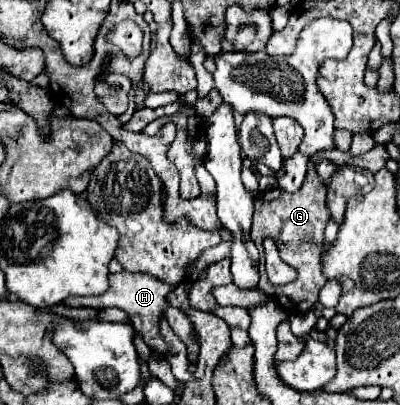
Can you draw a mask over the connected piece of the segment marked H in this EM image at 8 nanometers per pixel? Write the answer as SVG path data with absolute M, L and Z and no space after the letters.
M123 270L123 272L117 272L117 274L111 274L111 276L109 276L109 290L107 290L103 296L67 298L65 304L75 306L75 308L89 306L89 308L97 308L97 310L99 310L99 308L105 308L105 306L117 306L117 308L129 312L131 324L133 324L135 330L141 334L143 342L145 342L151 350L155 350L155 352L159 352L159 354L165 356L167 350L169 350L169 346L167 346L167 342L163 340L163 334L161 334L159 326L161 326L161 316L163 316L165 306L167 306L167 296L169 296L169 292L173 292L173 290L175 290L175 286L165 284L165 282L161 282L161 280L155 278L155 276L139 274L139 272L135 274L135 272Z

